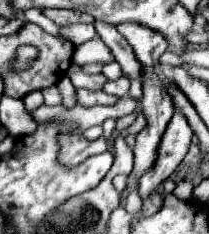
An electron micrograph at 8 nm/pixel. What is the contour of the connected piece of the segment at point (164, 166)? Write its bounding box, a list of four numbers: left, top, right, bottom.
[139,113,193,197]

